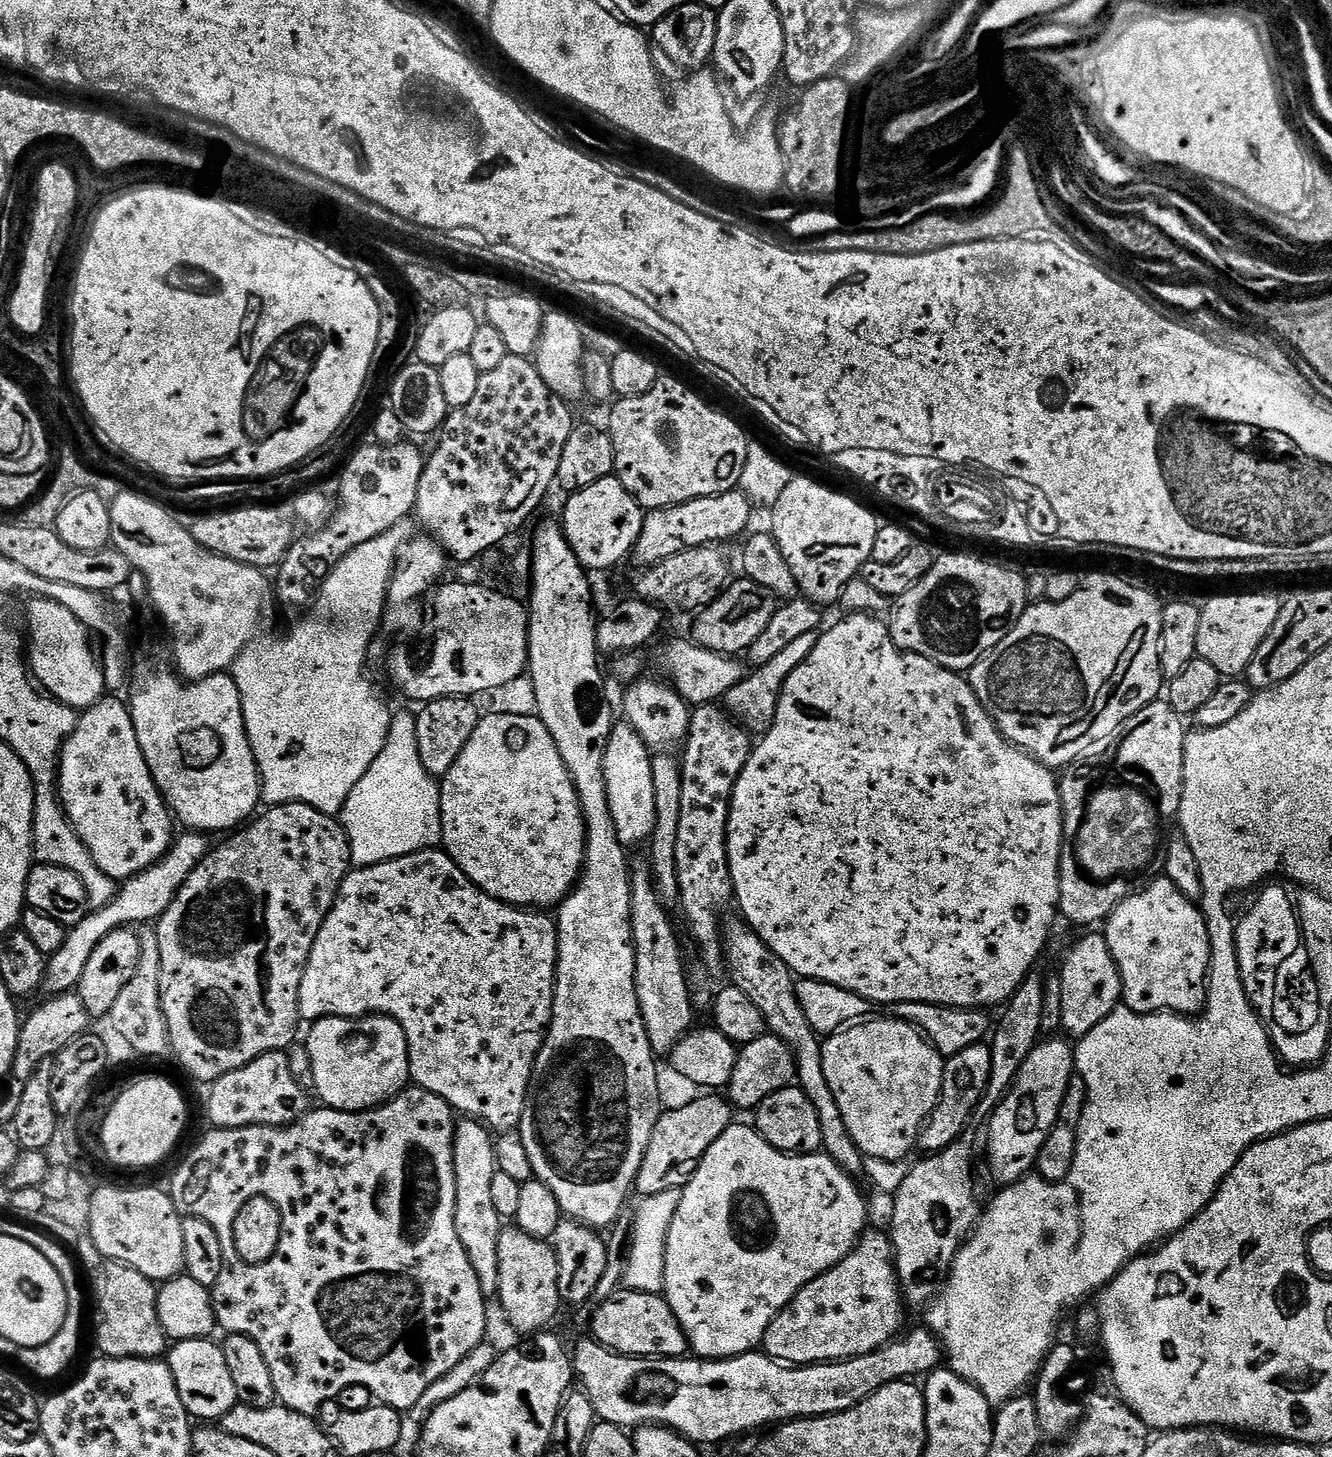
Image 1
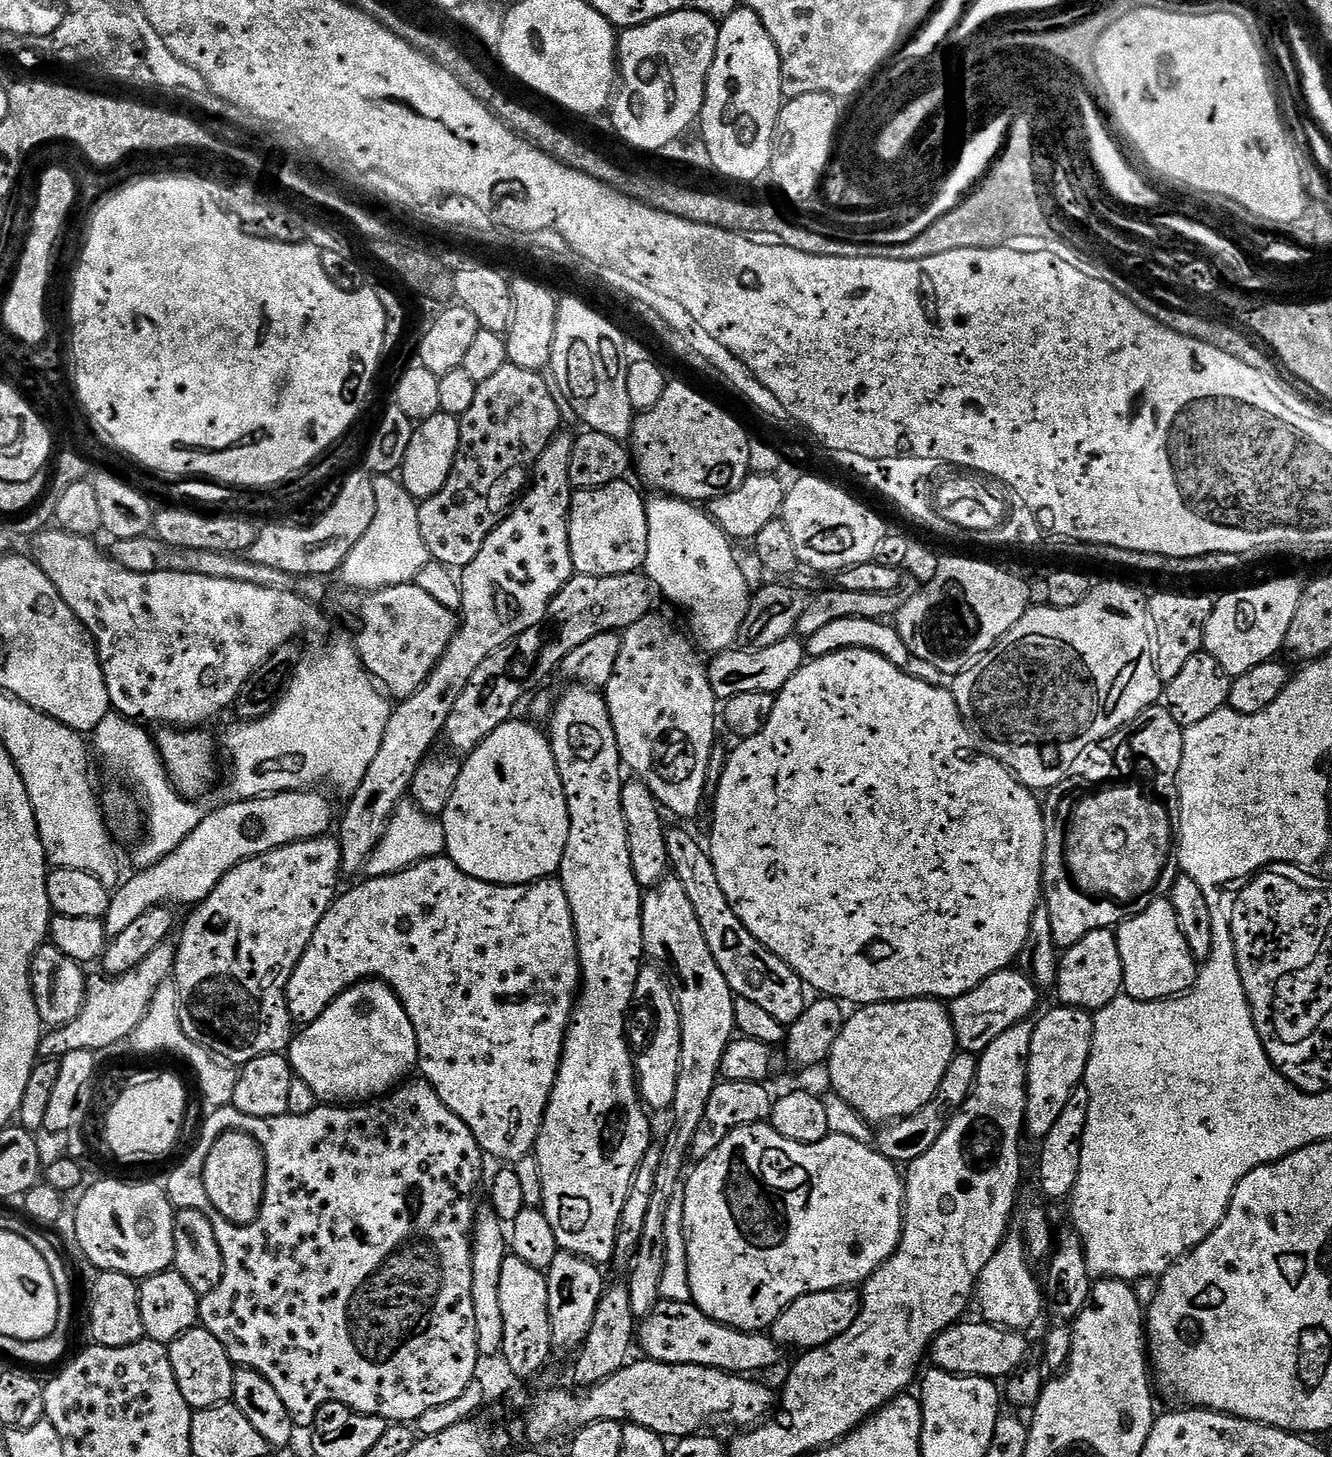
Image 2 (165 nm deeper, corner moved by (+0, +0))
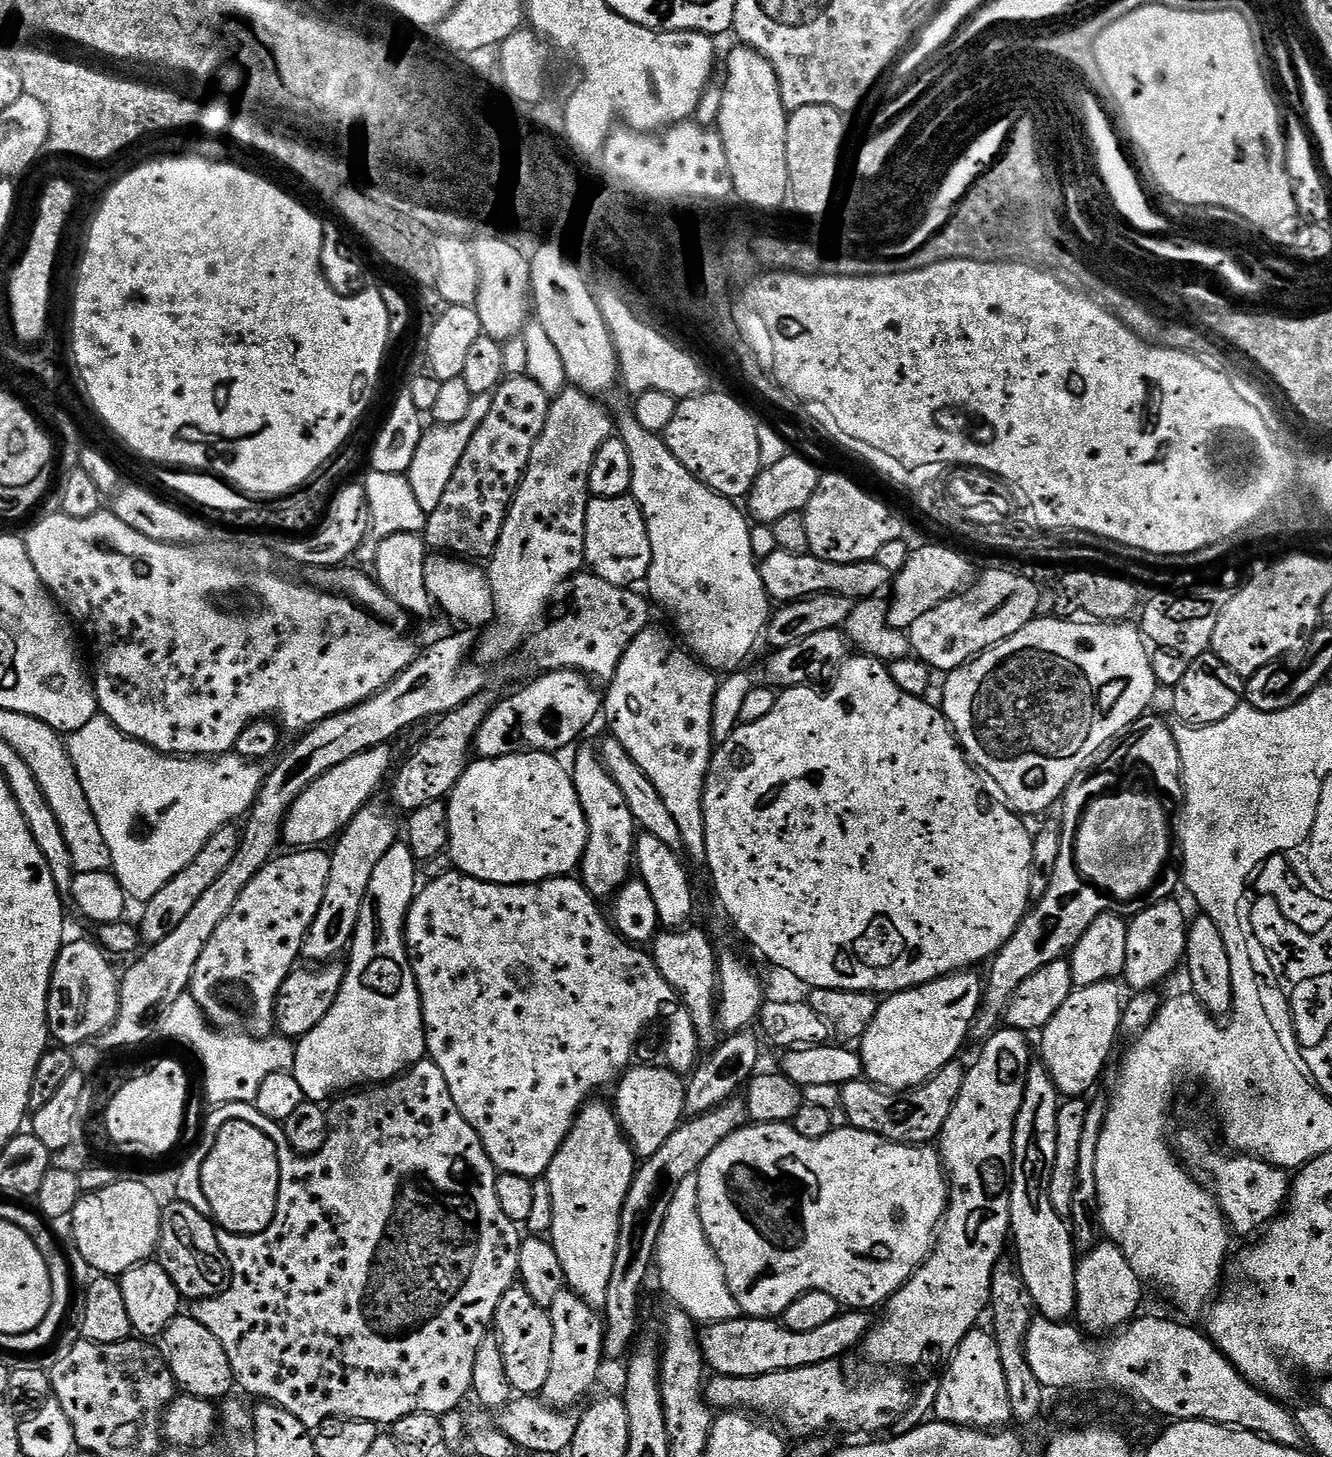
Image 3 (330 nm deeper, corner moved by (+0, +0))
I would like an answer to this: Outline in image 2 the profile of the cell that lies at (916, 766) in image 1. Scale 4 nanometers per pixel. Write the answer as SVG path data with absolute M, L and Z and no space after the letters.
M850 648L838 650L836 653L826 654L824 657L809 659L786 682L786 686L776 696L776 705L770 714L768 721L762 730L752 737L741 739L733 752L727 753L722 778L714 785L716 801L712 804L712 837L706 840L708 855L714 862L714 874L718 874L718 886L722 886L722 894L726 894L726 902L738 914L742 926L762 942L782 962L786 962L797 972L801 980L809 989L812 988L824 998L831 998L841 1002L849 1000L852 1006L863 1006L865 1004L885 1004L891 1000L923 1000L931 998L941 1002L951 1002L955 996L966 994L974 990L987 976L1000 972L1004 968L1013 967L1017 963L1022 946L1026 942L1026 934L1030 934L1030 918L1034 918L1036 905L1042 900L1042 885L1044 883L1044 822L1046 812L1040 809L1040 804L1036 801L1037 793L1033 789L1027 788L1024 783L1017 778L1009 768L1002 762L985 754L983 751L975 750L972 729L969 728L964 715L958 710L956 699L952 697L951 691L947 687L939 688L936 684L931 684L928 680L919 680L916 676L911 676L911 671L892 665L886 657L871 652L869 649Z

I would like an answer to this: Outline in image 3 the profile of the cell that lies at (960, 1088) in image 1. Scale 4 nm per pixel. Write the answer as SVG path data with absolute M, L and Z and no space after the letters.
M963 1059L952 1060L938 1074L934 1074L925 1084L904 1091L892 1091L861 1078L843 1085L839 1089L840 1104L844 1107L844 1116L849 1125L861 1128L864 1132L873 1132L895 1144L915 1144L928 1146L939 1137L946 1126L946 1118L950 1118L950 1110L954 1110L954 1102L958 1102L958 1094L962 1094L966 1064Z

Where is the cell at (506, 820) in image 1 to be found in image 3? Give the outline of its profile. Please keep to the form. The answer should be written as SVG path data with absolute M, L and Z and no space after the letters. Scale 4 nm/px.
M525 750L493 760L476 758L469 763L462 774L462 778L454 786L452 795L447 797L446 800L448 821L450 822L447 855L452 856L453 862L456 863L453 864L455 871L463 872L465 876L472 876L476 880L490 882L491 884L540 884L543 880L567 877L579 869L580 860L584 856L586 842L588 841L588 823L584 817L576 788L572 785L569 769L567 767L563 768L556 760L559 759L551 752Z

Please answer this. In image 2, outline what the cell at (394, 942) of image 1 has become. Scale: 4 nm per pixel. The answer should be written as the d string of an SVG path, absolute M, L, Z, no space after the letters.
M447 855L435 856L429 860L420 860L411 864L401 872L389 871L388 876L372 874L361 884L353 886L349 892L341 891L332 901L330 910L318 922L318 930L314 930L314 938L310 938L310 946L302 954L294 974L290 974L288 988L284 991L288 999L288 1013L297 1025L313 1024L330 1005L340 997L347 988L352 988L362 980L382 980L396 992L402 1002L410 1022L414 1026L414 1034L418 1042L418 1072L428 1081L431 1088L446 1102L446 1106L474 1134L481 1153L493 1156L500 1162L515 1162L524 1156L533 1155L536 1139L546 1114L546 1106L550 1102L550 1094L554 1090L554 1082L558 1078L560 1059L564 1053L564 1036L572 1022L572 1009L576 1007L576 997L582 987L580 983L580 959L578 958L578 942L576 927L570 910L570 902L566 898L566 890L559 879L536 880L532 884L491 884L478 878L470 878Z

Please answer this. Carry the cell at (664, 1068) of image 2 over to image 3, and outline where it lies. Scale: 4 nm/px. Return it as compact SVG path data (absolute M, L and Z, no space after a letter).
M644 1064L641 1068L636 1067L629 1067L615 1085L614 1111L620 1128L628 1137L628 1144L641 1161L646 1161L662 1150L666 1138L670 1138L670 1134L674 1134L685 1119L686 1080L681 1073L667 1066L651 1068Z

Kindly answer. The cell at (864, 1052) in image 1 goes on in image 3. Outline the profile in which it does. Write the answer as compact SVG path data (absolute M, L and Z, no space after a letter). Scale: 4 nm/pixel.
M976 970L951 972L948 976L940 976L928 984L920 984L916 988L908 988L905 992L893 992L885 995L877 1003L874 1022L858 1041L860 1061L864 1063L864 1076L873 1084L879 1084L889 1090L907 1090L925 1084L942 1066L961 1055L960 1047L964 1044L968 1032L973 1031L976 1022L976 1011L980 1009L980 1001L984 995L982 976Z

